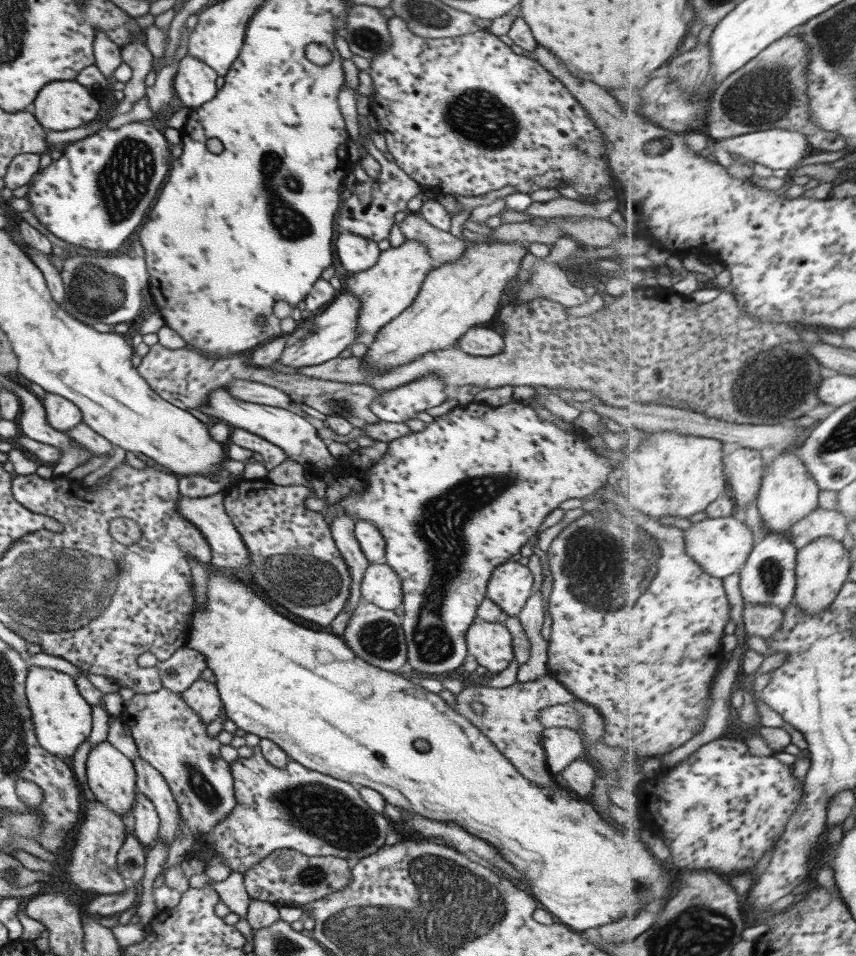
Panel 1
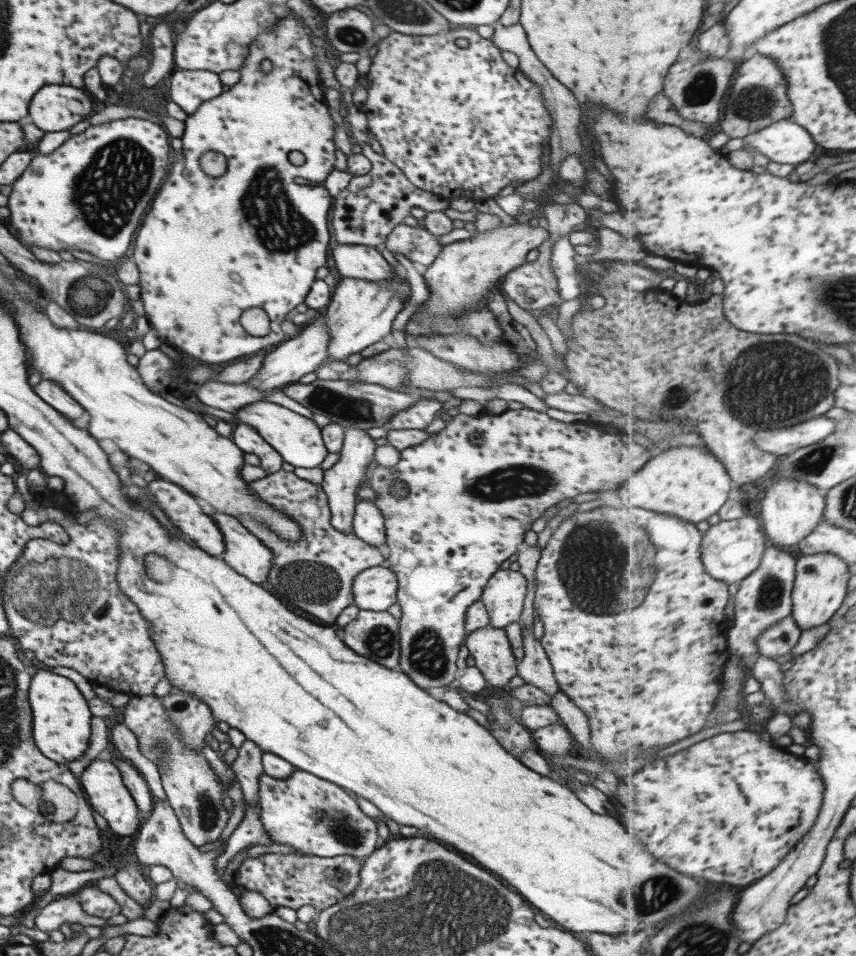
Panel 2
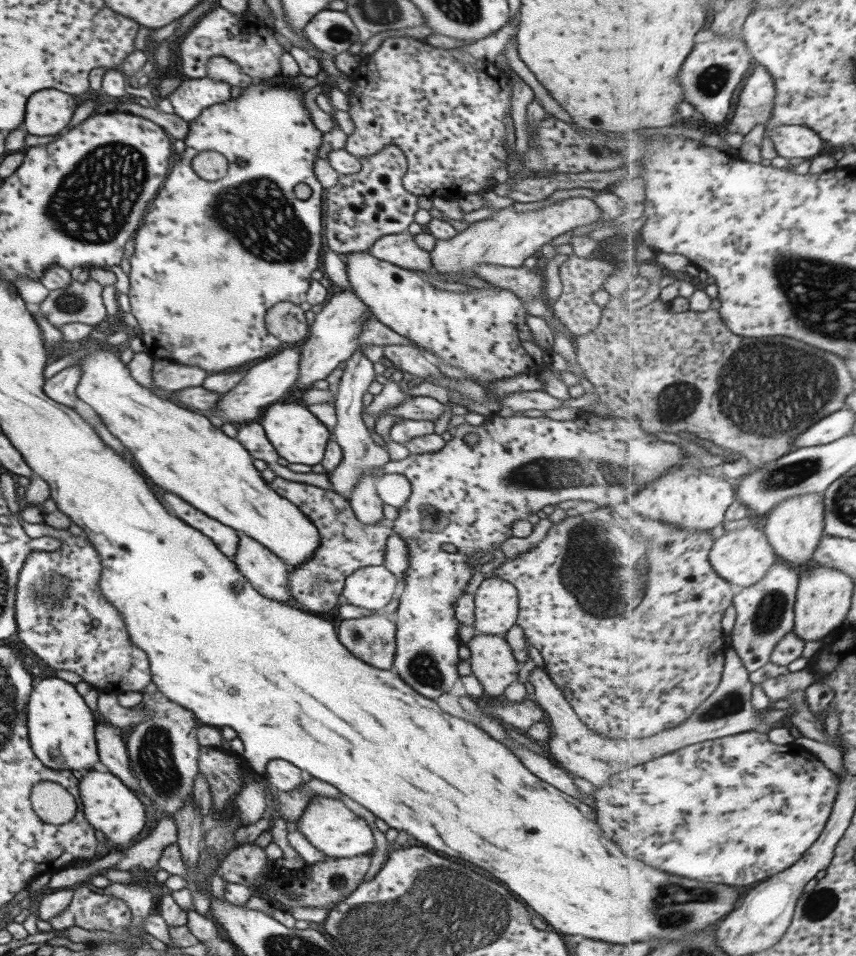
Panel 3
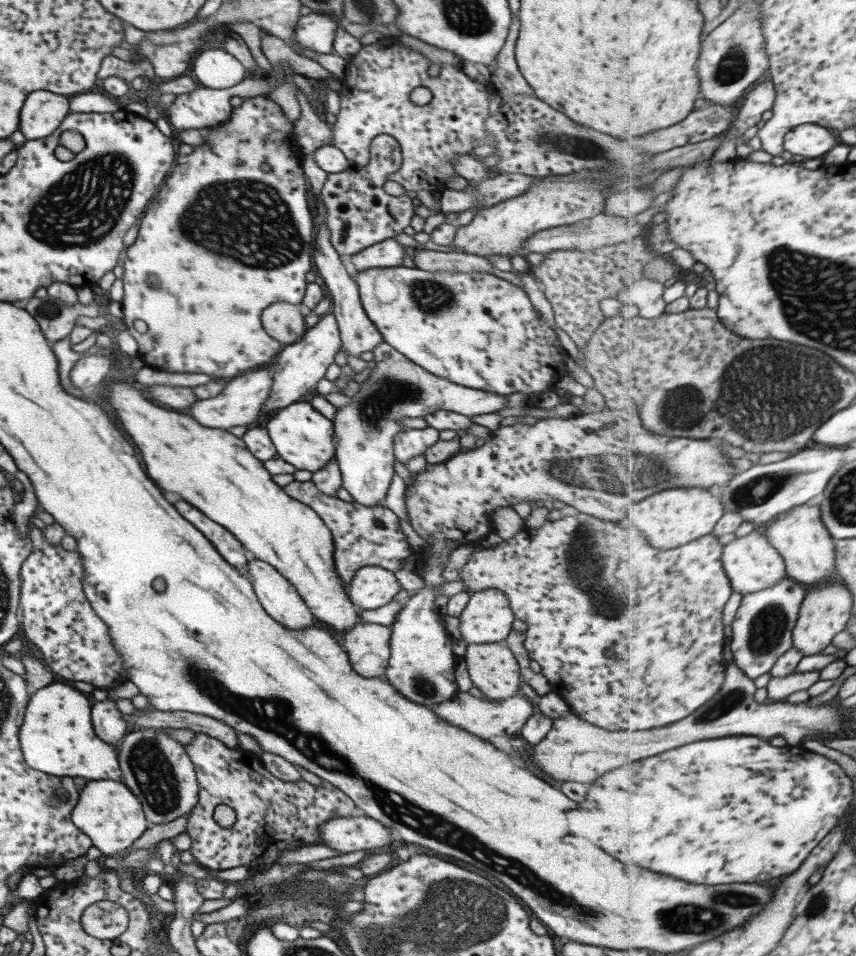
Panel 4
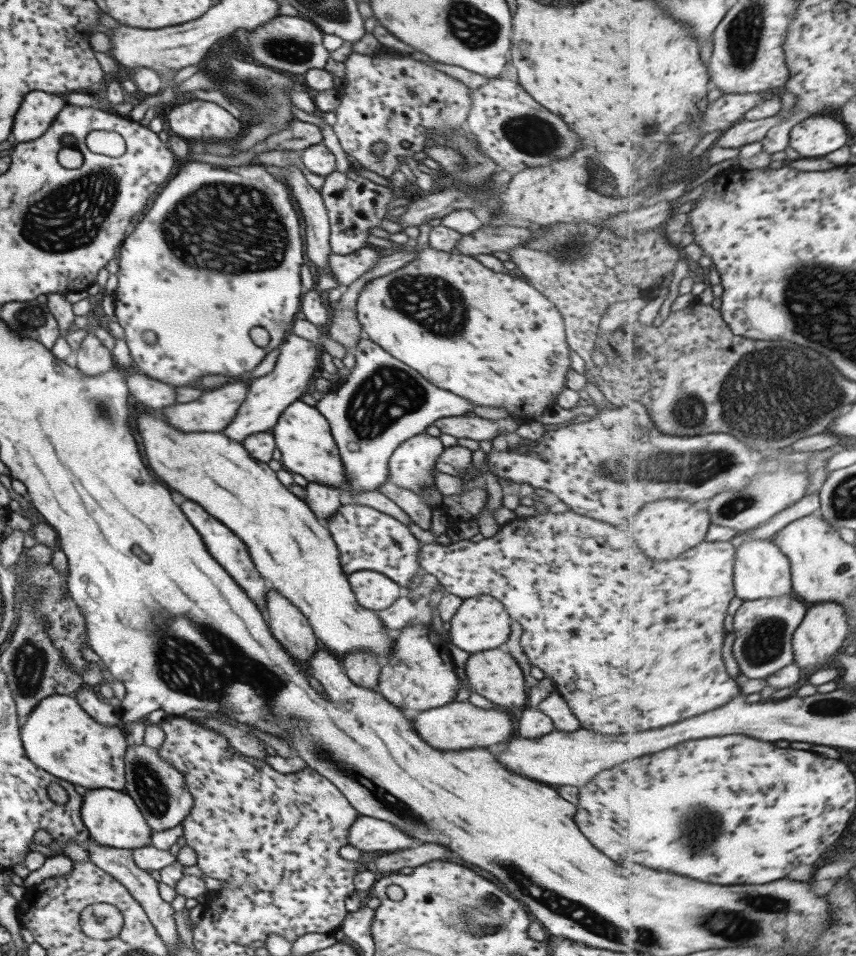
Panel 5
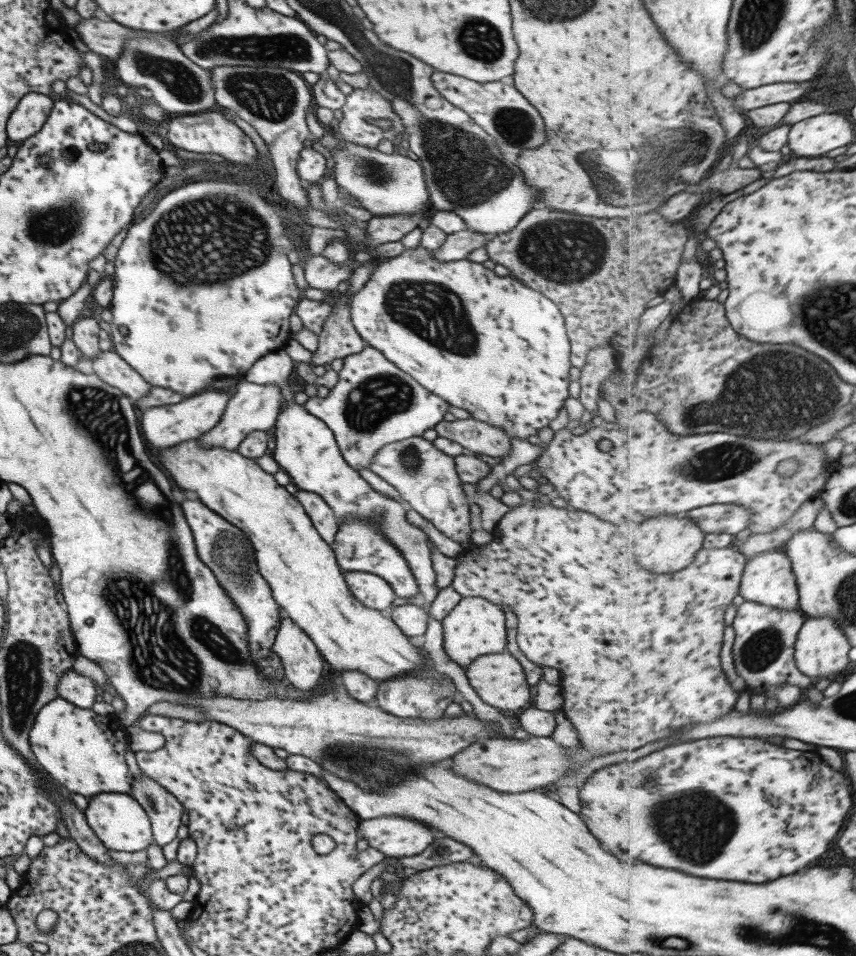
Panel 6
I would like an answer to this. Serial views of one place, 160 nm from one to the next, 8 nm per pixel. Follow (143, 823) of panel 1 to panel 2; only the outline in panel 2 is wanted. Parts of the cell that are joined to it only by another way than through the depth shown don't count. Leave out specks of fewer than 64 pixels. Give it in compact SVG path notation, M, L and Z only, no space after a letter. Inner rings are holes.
M115 752L110 755L109 762L115 766L115 770L119 770L121 781L123 781L131 799L137 806L137 811L139 811L138 818L143 821L152 810L154 802L151 794L149 794L150 790L140 773L125 758Z

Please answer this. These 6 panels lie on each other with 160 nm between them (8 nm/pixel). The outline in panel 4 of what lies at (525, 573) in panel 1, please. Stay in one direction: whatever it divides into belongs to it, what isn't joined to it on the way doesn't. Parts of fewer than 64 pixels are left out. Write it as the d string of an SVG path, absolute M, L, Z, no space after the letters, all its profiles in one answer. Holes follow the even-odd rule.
M494 588L472 592L458 618L467 645L504 640L515 619L507 597Z

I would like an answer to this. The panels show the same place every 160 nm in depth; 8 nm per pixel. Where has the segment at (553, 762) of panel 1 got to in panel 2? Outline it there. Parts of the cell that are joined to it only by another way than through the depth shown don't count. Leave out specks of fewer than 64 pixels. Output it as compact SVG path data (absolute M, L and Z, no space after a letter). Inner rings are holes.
M549 724L530 730L530 738L536 750L542 755L565 757L571 749L571 735L563 724Z

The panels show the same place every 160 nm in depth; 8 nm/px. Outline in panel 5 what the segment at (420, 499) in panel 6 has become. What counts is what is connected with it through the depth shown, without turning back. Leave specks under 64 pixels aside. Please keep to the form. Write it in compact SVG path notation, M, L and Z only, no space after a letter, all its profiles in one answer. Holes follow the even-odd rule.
M425 432L404 440L387 461L388 481L412 490L421 498L419 486L433 484L431 470L443 449L439 437Z

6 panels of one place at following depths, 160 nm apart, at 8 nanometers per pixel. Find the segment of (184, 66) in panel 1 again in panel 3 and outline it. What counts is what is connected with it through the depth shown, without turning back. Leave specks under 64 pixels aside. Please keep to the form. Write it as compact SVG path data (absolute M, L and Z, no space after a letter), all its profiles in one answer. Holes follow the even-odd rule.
M209 77L180 80L179 85L166 96L173 112L184 121L192 121L203 109L219 105L231 98L228 84Z

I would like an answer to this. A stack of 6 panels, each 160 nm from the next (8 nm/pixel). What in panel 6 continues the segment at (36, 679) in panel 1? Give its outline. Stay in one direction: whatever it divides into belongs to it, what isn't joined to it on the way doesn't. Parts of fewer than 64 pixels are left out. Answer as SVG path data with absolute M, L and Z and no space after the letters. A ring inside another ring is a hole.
M57 697L46 702L35 714L28 742L45 774L86 800L99 793L127 793L131 786L132 775L123 757L128 750L126 729L115 714L101 716Z

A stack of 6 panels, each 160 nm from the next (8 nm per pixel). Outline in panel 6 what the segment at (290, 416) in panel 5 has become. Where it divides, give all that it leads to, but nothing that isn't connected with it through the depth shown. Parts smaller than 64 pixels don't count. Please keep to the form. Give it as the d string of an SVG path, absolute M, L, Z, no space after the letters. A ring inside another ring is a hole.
M281 348L265 354L259 362L253 363L241 378L253 384L279 385L285 408L278 412L275 429L272 430L275 439L275 449L271 454L273 460L289 475L290 482L297 489L318 494L330 506L337 523L351 517L365 519L389 544L395 545L417 581L418 592L423 595L424 600L421 607L427 612L438 593L434 583L435 573L431 569L431 540L423 530L408 523L405 518L407 506L402 501L389 499L371 489L369 484L359 477L357 471L344 461L331 429L320 418L309 414L303 406L295 404L293 392L287 386L286 380L293 366L295 362Z

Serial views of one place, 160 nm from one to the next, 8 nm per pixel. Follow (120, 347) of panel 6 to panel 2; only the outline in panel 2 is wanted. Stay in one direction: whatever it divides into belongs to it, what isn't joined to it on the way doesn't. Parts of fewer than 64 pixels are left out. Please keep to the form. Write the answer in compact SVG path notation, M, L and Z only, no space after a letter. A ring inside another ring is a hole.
M291 11L286 17L276 18L272 31L264 32L254 38L252 43L248 44L249 54L243 60L241 68L238 70L239 79L235 84L229 87L219 96L203 101L197 107L193 114L187 115L184 121L184 131L180 136L183 160L173 162L171 170L167 172L163 184L159 186L159 198L155 198L145 212L145 218L135 234L135 244L133 244L133 260L137 270L139 270L139 288L141 288L141 302L144 310L144 316L147 322L157 334L161 343L167 342L179 351L186 358L197 358L201 363L221 364L235 360L239 356L246 354L255 355L269 346L277 346L285 340L285 336L279 327L279 324L286 319L289 312L304 303L305 296L309 293L311 285L315 280L315 271L319 267L326 265L325 255L327 254L327 244L329 242L329 232L327 231L327 210L331 204L332 196L329 196L324 187L326 176L334 169L335 147L333 147L333 120L329 115L328 105L323 99L323 88L319 79L319 72L315 67L315 51L318 46L309 41L309 32L317 32L317 28L309 28L304 25L303 19L296 18L296 14ZM269 60L272 63L272 69L269 73L258 71L259 62ZM207 150L221 152L225 157L225 172L217 178L211 178L203 174L199 168L199 156ZM291 150L297 150L304 156L301 165L295 166L287 159L287 154ZM248 308L262 308L269 320L269 333L265 336L255 337L245 333L239 325L239 316Z

